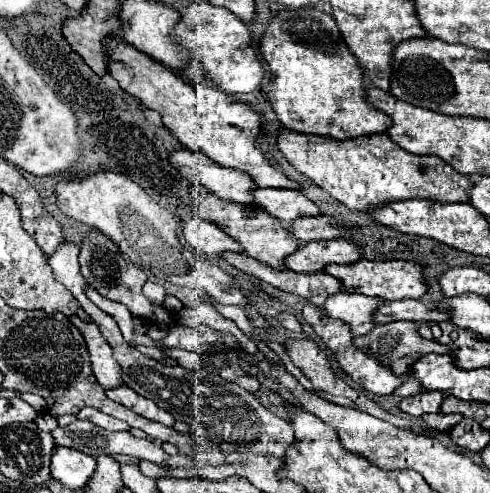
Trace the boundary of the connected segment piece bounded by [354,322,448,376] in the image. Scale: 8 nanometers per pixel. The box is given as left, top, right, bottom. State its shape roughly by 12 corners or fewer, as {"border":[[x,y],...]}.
{"border":[[390,322],[354,346],[396,376],[418,356],[448,354],[418,336],[418,322]]}

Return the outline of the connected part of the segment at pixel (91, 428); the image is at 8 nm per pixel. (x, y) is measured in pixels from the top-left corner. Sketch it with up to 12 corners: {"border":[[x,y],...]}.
{"border":[[90,420],[54,428],[58,446],[90,456],[126,454],[168,466],[196,466],[170,456],[152,440],[110,432]]}

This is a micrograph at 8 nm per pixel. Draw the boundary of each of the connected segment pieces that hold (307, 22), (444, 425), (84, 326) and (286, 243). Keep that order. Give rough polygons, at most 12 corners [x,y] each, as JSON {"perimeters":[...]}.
{"perimeters":[[[278,10],[260,54],[284,128],[386,132],[330,14]],[[438,412],[422,420],[432,430],[448,432],[462,416]],[[70,322],[84,336],[102,388],[122,384],[112,348],[94,322]],[[190,188],[192,212],[258,262],[284,268],[300,246],[274,216]]]}

